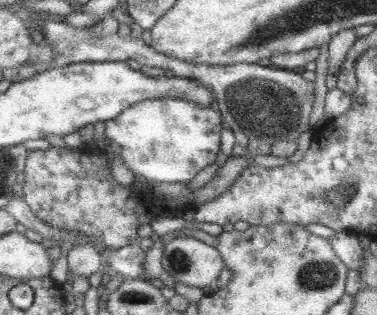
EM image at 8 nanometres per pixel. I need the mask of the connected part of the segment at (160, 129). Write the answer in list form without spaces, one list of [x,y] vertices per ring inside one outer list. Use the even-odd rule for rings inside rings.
[[[174,97],[145,99],[123,109],[117,117],[105,122],[104,136],[110,149],[117,153],[127,170],[151,183],[189,183],[204,167],[211,166],[219,151],[219,131],[224,127],[215,106],[195,105]]]

